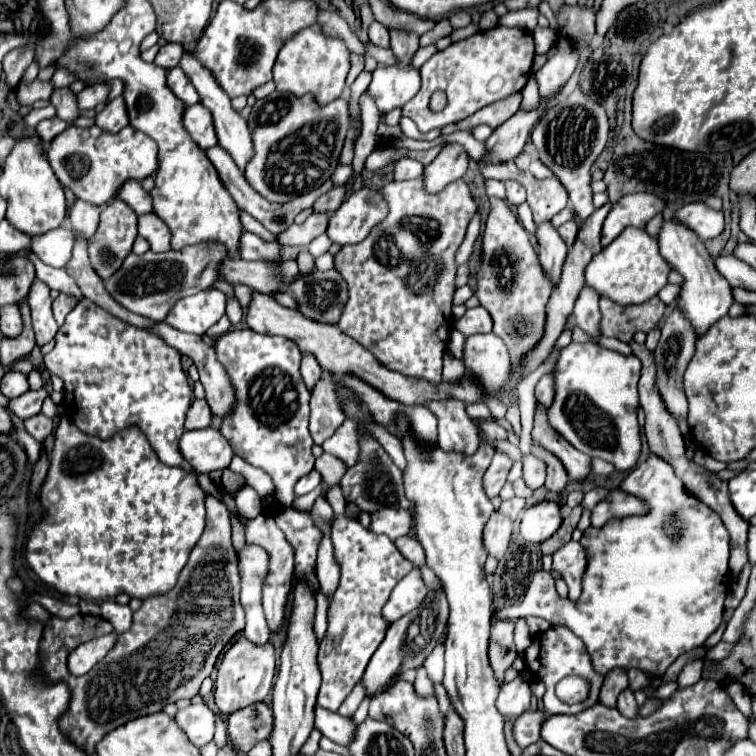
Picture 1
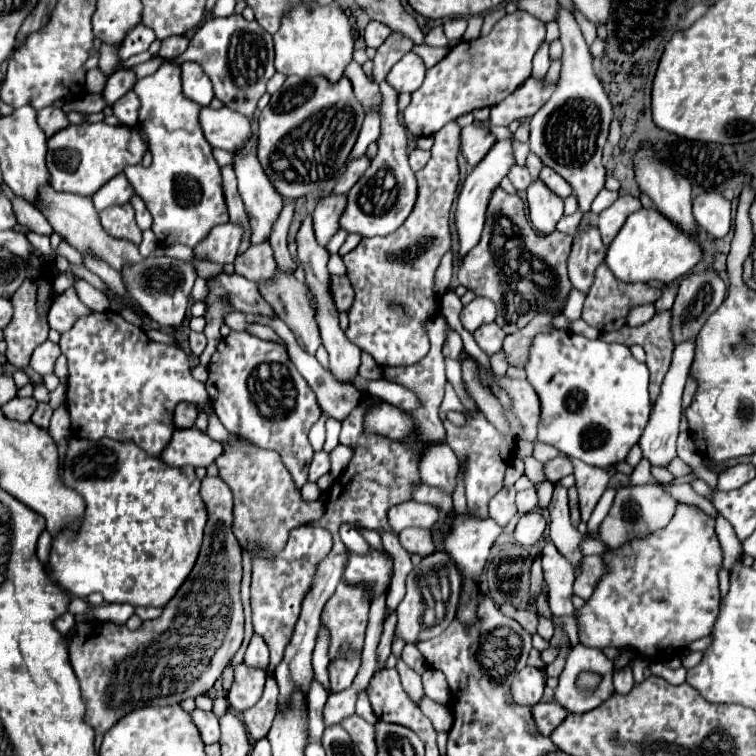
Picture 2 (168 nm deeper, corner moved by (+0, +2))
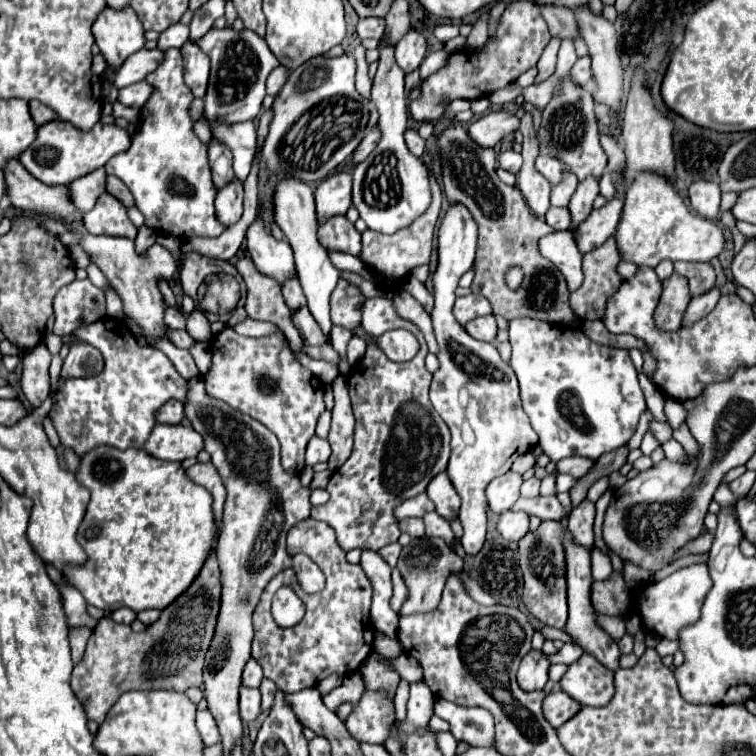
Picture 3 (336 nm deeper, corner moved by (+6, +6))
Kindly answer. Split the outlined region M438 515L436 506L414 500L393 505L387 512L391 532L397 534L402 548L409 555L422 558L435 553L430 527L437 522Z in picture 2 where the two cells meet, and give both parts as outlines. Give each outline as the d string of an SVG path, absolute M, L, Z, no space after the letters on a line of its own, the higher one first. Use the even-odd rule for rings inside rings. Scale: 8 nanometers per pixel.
M414 500L393 505L387 512L388 524L393 534L398 534L406 528L431 529L438 520L438 510L432 504Z
M406 528L400 531L397 537L402 548L411 556L419 555L424 558L435 553L435 543L429 529Z

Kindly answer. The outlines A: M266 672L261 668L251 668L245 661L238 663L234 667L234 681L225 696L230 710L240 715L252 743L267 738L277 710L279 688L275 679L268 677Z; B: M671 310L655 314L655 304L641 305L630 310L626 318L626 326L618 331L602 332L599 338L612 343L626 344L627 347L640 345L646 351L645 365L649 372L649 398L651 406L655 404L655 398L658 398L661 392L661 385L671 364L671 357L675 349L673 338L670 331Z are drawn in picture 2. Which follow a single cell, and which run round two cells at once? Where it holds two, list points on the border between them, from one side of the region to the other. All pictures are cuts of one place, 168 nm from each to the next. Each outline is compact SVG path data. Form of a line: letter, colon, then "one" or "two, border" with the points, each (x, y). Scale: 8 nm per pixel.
A: two, border (267, 676), (259, 698), (252, 706), (239, 714)
B: two, border (655, 316), (652, 316), (643, 324), (626, 326)

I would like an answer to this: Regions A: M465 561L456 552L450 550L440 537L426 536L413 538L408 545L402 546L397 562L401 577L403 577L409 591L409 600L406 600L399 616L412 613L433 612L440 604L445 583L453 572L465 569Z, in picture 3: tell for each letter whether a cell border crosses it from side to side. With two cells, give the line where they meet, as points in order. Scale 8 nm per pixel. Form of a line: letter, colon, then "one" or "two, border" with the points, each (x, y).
A: one

